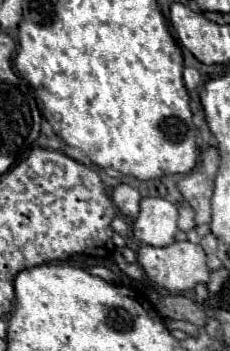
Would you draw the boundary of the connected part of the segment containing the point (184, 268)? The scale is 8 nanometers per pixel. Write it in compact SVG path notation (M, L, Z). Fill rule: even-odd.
M173 242L165 248L153 248L153 246L139 248L139 264L147 272L149 280L157 286L163 286L169 292L183 292L183 290L195 288L197 284L205 284L209 280L209 270L205 262L207 262L207 256L203 248L191 242Z

